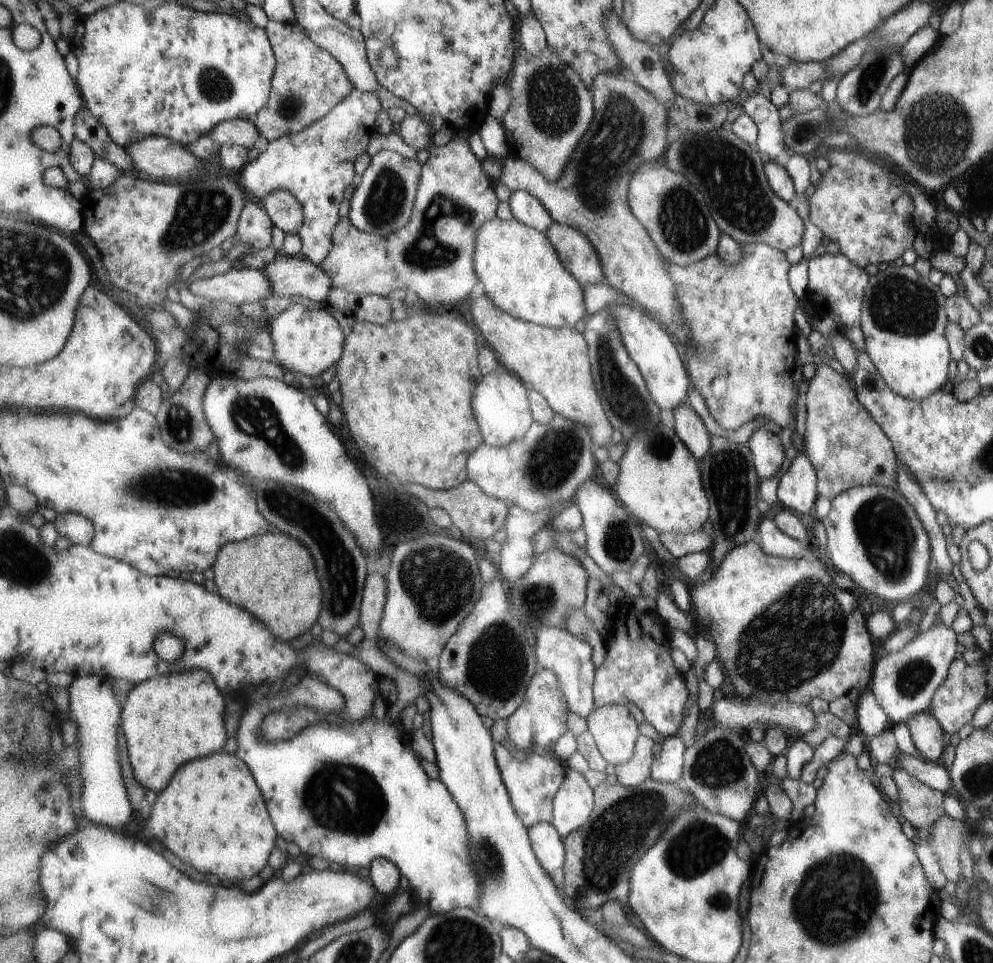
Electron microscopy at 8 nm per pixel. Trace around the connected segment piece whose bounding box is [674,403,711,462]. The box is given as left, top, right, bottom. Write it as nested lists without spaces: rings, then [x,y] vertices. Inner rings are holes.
[[[690,403],[679,406],[678,409],[674,410],[674,414],[677,433],[680,438],[683,438],[690,450],[695,453],[696,458],[702,462],[705,452],[710,446],[711,437],[704,425],[704,420]]]

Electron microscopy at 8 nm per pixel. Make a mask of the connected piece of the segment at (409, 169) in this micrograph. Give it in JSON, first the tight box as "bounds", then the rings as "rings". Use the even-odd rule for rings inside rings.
{"bounds":[350,150,423,237],"rings":[[[382,150],[374,155],[350,202],[350,217],[356,228],[385,237],[405,229],[415,213],[423,170],[417,159],[404,158],[398,152]]]}

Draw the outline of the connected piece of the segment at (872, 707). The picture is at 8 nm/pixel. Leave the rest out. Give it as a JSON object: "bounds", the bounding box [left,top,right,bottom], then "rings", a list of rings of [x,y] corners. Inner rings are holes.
{"bounds":[856,689,892,740],"rings":[[[866,689],[860,693],[856,706],[856,730],[864,736],[865,740],[882,734],[884,729],[892,728],[889,716],[870,690]]]}

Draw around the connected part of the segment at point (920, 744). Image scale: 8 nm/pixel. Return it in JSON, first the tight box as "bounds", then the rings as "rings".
{"bounds":[905,710,948,762],"rings":[[[929,710],[919,712],[911,716],[905,725],[911,732],[921,758],[930,762],[938,762],[948,739],[946,732],[942,730],[940,723],[932,716],[932,713]]]}

